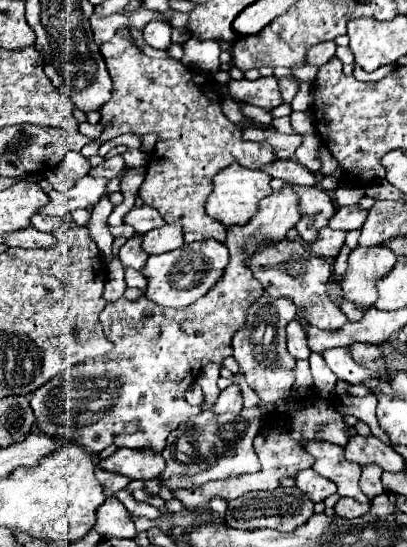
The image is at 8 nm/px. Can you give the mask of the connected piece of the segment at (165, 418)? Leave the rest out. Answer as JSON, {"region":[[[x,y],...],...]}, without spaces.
{"region":[[[285,182],[279,192],[271,192],[261,200],[261,208],[253,220],[245,226],[229,228],[225,246],[229,248],[231,260],[225,268],[225,276],[191,306],[179,310],[165,308],[153,304],[145,296],[139,296],[137,300],[121,296],[119,300],[109,302],[101,312],[101,324],[105,336],[113,342],[113,350],[101,358],[85,360],[75,368],[57,374],[31,394],[37,428],[47,436],[91,444],[93,454],[99,454],[109,444],[163,452],[167,436],[179,424],[203,412],[201,406],[189,406],[185,402],[183,392],[193,384],[193,376],[203,364],[221,364],[223,358],[233,354],[231,338],[245,322],[245,308],[249,306],[247,298],[251,294],[263,294],[261,284],[257,284],[253,274],[247,274],[241,244],[245,244],[249,236],[283,240],[287,230],[301,220],[299,198],[293,186],[295,184]]]}

